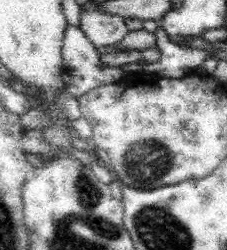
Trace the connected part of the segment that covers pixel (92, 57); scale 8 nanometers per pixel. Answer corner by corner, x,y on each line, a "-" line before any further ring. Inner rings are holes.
68,25
64,37
62,47
64,61
63,81
68,94
79,97
86,94
86,92
90,92
90,90
94,90
100,84
114,84
123,77
124,71
120,66
103,64
99,51
82,33
81,28

